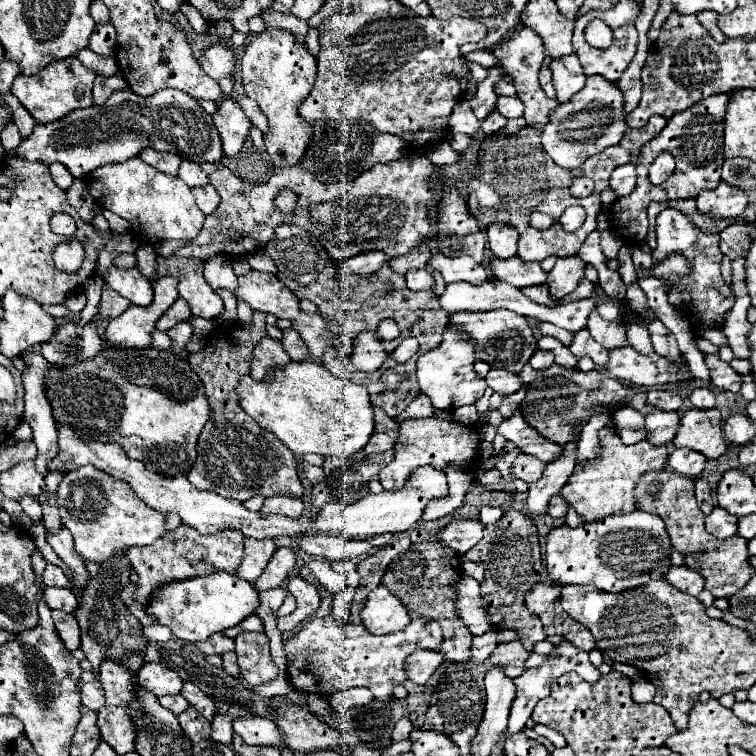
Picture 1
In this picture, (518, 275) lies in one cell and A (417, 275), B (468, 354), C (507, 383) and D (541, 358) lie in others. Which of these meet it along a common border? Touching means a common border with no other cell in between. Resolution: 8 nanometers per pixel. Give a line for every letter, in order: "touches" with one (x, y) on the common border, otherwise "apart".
A: apart
B: apart
C: apart
D: apart

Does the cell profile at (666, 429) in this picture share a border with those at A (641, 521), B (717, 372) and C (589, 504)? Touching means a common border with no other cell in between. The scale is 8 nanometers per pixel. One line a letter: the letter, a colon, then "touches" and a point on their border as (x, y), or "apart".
A: apart
B: apart
C: touches (654, 444)

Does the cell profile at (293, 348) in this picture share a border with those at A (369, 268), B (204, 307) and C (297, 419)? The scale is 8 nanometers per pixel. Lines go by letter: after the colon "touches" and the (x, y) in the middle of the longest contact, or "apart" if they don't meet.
A: apart
B: apart
C: touches (300, 361)

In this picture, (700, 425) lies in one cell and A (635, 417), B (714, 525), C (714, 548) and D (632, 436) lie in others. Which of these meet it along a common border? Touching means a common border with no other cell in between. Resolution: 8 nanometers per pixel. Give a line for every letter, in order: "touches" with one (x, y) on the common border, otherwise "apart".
A: apart
B: apart
C: apart
D: apart

